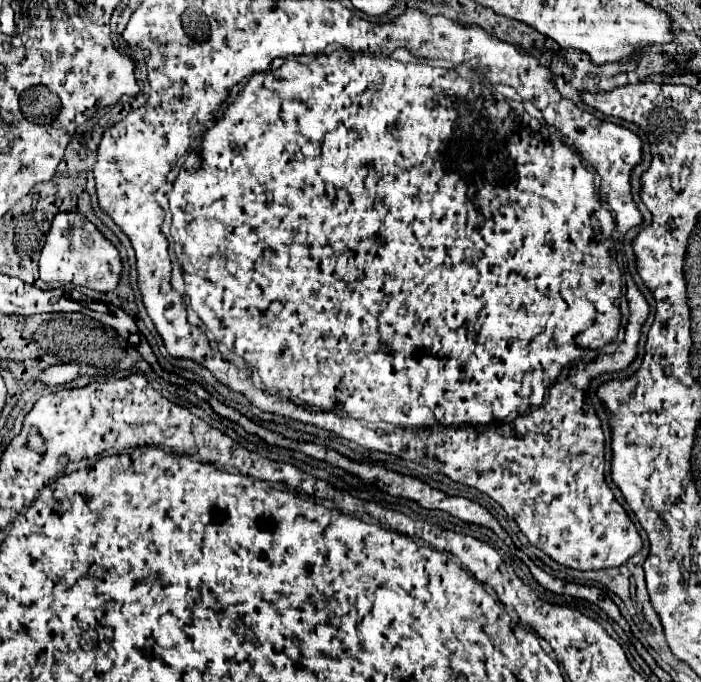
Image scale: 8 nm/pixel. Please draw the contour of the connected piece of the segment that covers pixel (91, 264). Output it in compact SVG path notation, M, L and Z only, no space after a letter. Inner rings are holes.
M58 213L52 221L52 227L46 235L46 245L40 253L40 279L50 283L50 281L58 281L62 285L72 285L72 287L86 287L92 291L114 291L118 285L122 273L122 261L120 255L116 251L116 247L86 219L80 217L80 213Z

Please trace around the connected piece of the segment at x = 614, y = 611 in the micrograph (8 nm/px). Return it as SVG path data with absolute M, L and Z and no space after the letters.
M604 597L604 599L600 599L598 601L598 605L600 605L600 609L610 617L610 619L614 619L620 627L628 627L628 623L626 623L626 619L622 617L622 613L620 613L620 609L618 609L618 605L612 601L612 599L608 599L608 597Z

